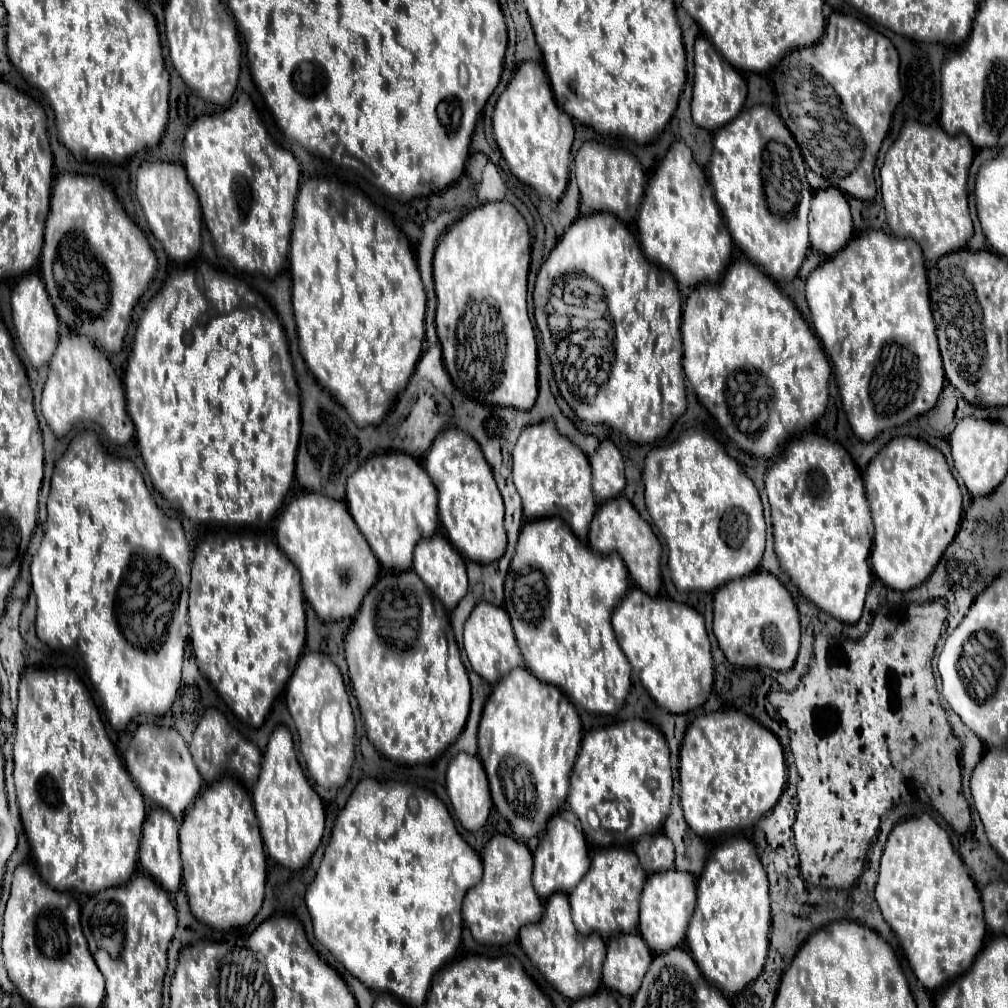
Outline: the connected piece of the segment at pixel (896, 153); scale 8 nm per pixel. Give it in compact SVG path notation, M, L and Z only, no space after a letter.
M907 121L901 135L891 145L881 167L881 193L887 215L887 225L895 237L911 237L923 249L925 259L935 261L947 253L965 249L973 235L973 221L969 215L969 191L967 175L973 161L975 149L969 145L967 137L949 137L939 125L921 125L917 121Z

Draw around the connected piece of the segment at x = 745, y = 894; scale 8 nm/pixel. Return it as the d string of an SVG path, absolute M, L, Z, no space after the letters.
M727 837L699 877L697 907L687 929L687 949L703 977L731 997L759 977L767 959L769 927L769 881L755 845L745 837Z

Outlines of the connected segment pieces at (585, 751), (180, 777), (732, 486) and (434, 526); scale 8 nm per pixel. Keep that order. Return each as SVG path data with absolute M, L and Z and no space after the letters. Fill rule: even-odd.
M641 719L623 721L607 729L589 731L583 737L579 757L571 771L571 787L569 787L569 809L577 815L583 825L587 839L601 847L625 847L639 841L643 835L655 835L663 829L665 819L671 813L671 797L673 797L673 779L669 767L669 747L663 733L645 723ZM587 811L595 811L601 819L601 827L597 831L587 823Z
M139 725L125 753L125 767L141 795L145 795L145 799L149 799L153 805L159 805L161 809L169 811L177 821L181 821L185 811L193 805L203 783L201 775L197 773L197 767L193 765L187 743L175 727Z
M693 431L679 443L661 449L651 449L645 461L645 503L655 527L665 537L669 549L671 579L679 591L713 593L727 581L745 577L759 569L765 551L763 505L753 481L743 473L739 463L725 453L719 441L709 439L699 431Z
M383 453L375 455L369 461L365 461L349 479L347 479L347 505L349 513L353 515L359 531L367 539L371 551L379 559L381 567L388 571L401 573L407 571L413 561L413 547L419 539L429 539L435 535L438 529L438 493L433 489L433 483L429 481L429 475L425 469L405 453Z

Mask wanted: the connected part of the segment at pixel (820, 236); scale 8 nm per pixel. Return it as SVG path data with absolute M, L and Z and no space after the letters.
M823 189L813 195L809 211L809 239L813 249L835 255L853 237L853 221L845 195L839 189Z

